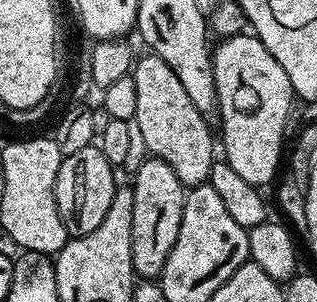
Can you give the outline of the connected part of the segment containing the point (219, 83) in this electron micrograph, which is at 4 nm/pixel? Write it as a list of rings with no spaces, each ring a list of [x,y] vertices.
[[[244,32],[224,38],[213,50],[215,64],[216,92],[218,94],[217,114],[223,117],[223,142],[221,138],[221,154],[226,162],[249,184],[263,188],[266,182],[274,183],[279,170],[279,157],[283,154],[285,139],[285,120],[293,113],[293,91],[289,84],[289,76],[285,76],[285,68],[273,60],[269,48],[261,44],[254,33]]]

